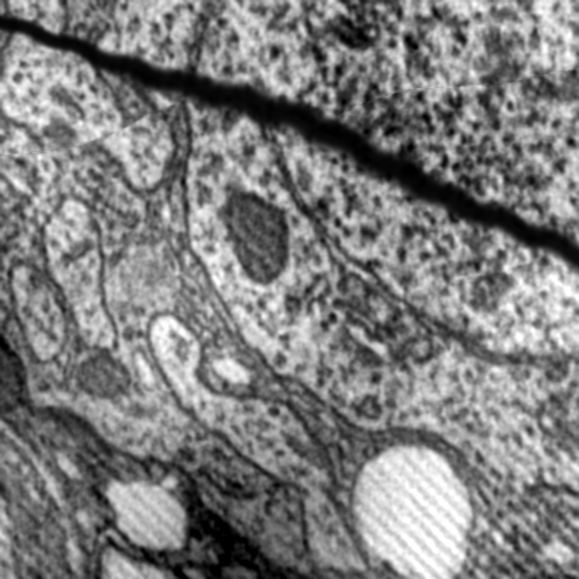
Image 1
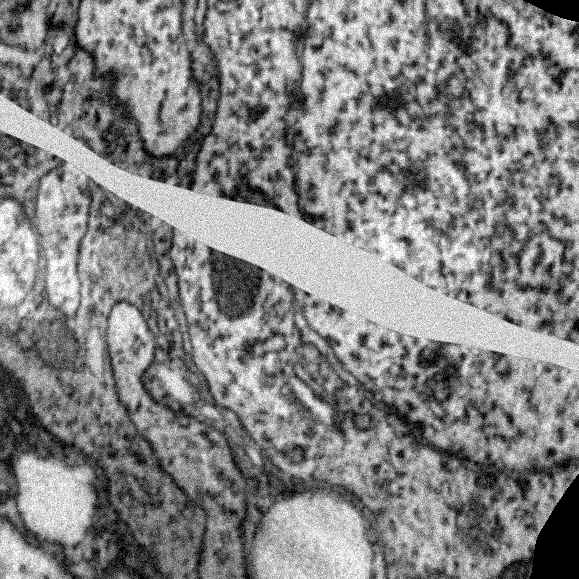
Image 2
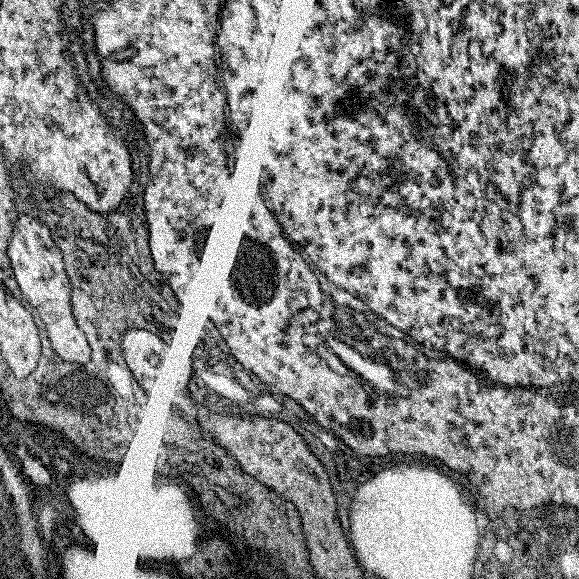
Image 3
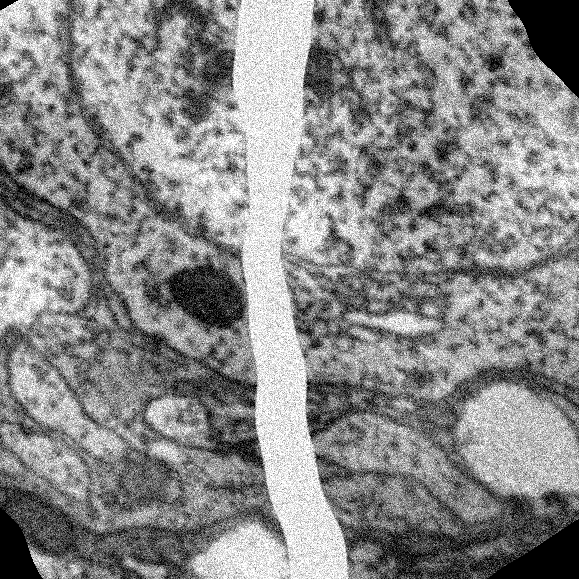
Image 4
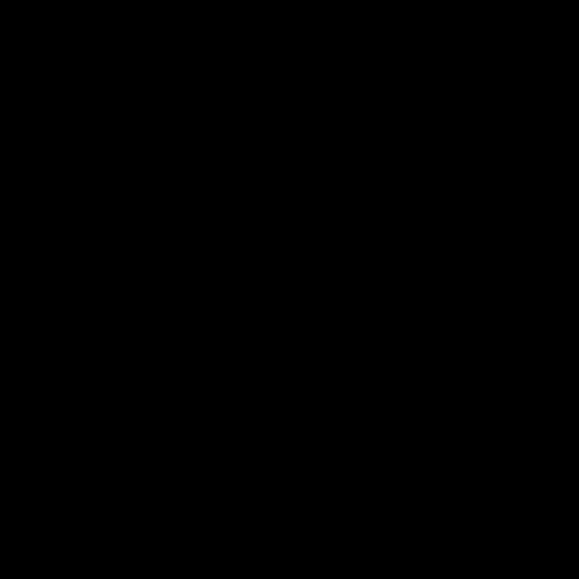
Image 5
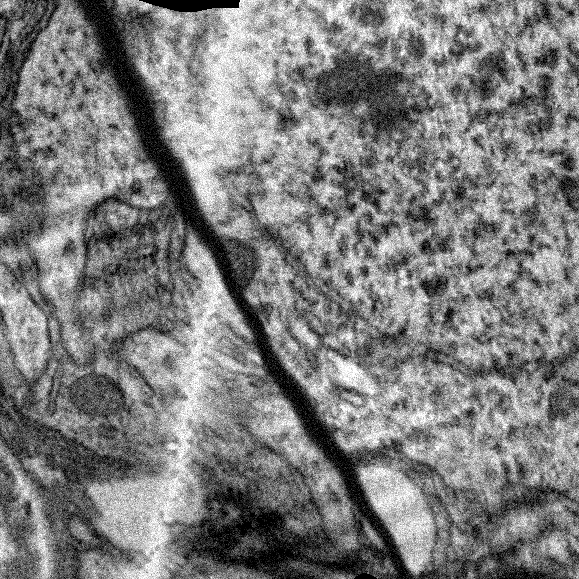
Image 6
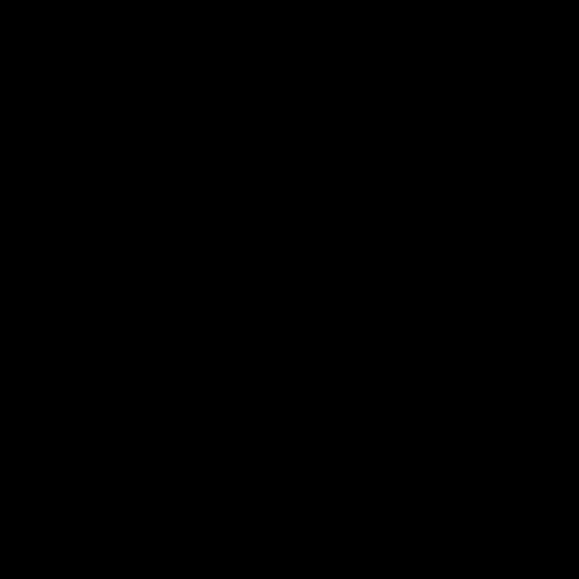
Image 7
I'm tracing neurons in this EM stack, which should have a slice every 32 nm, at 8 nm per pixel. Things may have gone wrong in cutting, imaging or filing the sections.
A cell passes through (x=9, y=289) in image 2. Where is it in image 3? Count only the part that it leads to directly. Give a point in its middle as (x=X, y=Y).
(x=14, y=326)

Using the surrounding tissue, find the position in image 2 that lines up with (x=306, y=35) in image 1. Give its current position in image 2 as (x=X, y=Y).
(x=420, y=18)

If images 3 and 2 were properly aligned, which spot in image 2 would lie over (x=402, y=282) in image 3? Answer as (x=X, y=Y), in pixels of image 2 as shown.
(x=372, y=333)

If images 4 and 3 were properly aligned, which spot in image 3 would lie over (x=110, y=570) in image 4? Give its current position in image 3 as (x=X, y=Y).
(x=2, y=450)

